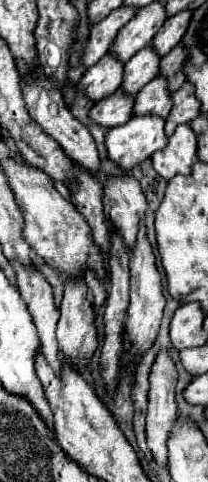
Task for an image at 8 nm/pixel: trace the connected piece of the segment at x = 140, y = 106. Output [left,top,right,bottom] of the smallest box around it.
[133,76,171,120]

